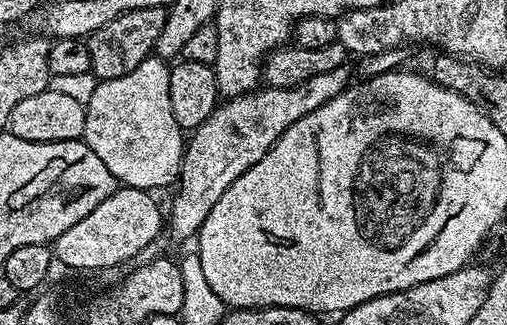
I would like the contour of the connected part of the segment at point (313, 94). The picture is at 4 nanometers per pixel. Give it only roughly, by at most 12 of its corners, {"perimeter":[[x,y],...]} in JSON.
{"perimeter":[[344,65],[220,102],[190,132],[172,237],[209,209],[289,125],[352,82]]}

